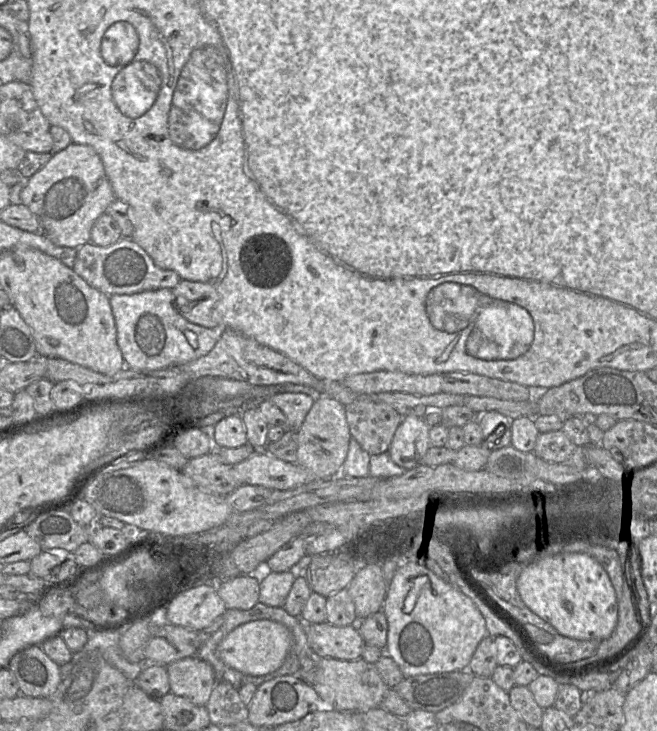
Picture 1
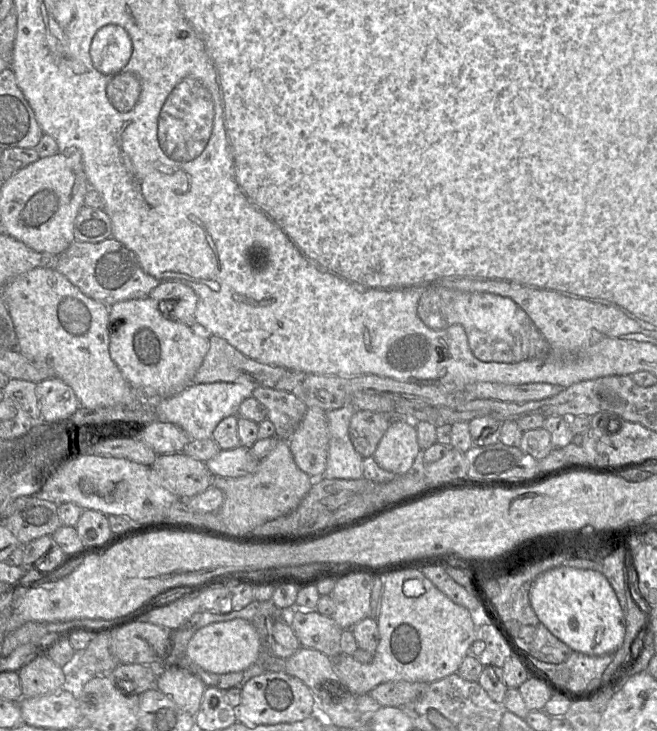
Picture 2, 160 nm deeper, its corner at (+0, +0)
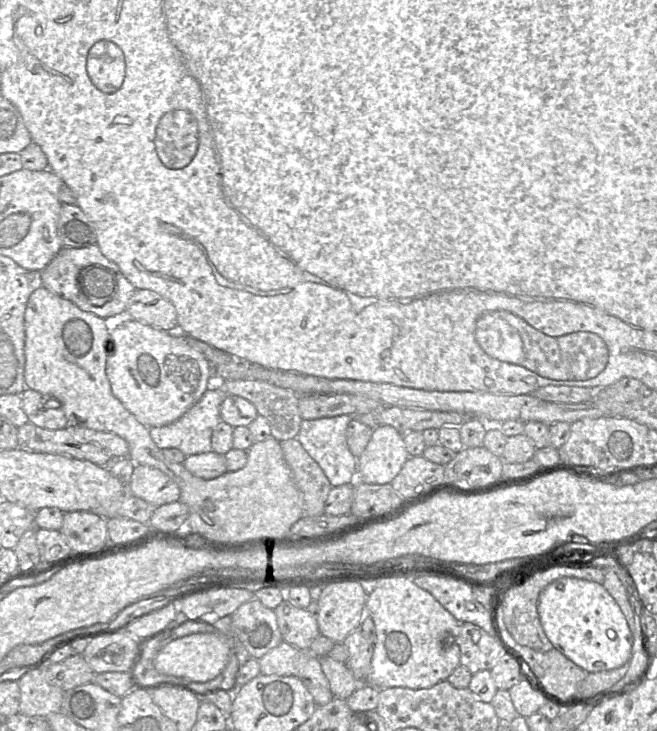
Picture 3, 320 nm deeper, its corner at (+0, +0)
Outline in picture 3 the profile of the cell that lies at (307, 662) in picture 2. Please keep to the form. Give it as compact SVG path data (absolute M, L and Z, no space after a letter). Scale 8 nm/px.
M282 641L259 658L260 670L263 675L297 676L297 663L301 650Z

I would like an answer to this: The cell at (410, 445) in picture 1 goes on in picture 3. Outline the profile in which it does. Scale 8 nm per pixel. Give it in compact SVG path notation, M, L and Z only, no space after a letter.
M379 425L357 458L357 480L391 484L409 457L404 435L390 425Z

